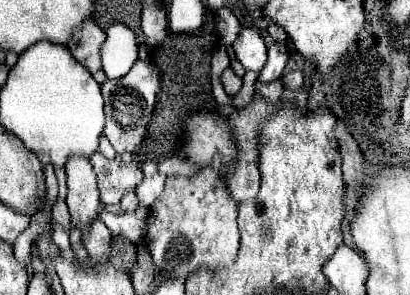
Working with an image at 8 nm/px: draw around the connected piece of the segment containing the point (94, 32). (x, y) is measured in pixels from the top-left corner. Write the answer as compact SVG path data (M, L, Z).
M85 20L81 30L77 30L73 46L69 46L71 54L77 62L81 62L91 74L101 70L101 44L105 42L105 32L97 26L95 20Z

